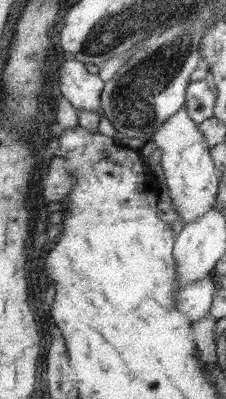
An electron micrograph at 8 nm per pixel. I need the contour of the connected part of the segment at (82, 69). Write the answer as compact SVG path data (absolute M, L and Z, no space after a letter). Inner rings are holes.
M66 54L59 63L57 87L77 111L97 112L102 107L104 85L99 74L87 72L87 65L77 61L71 54Z

